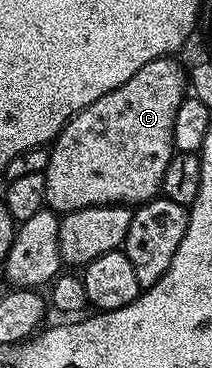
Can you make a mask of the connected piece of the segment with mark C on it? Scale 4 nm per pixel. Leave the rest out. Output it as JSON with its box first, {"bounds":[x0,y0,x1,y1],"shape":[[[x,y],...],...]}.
{"bounds":[44,58,188,214],"shape":[[[159,58],[148,62],[140,70],[136,70],[136,74],[132,74],[132,78],[128,78],[128,82],[121,84],[116,90],[112,90],[108,94],[104,94],[100,98],[96,98],[96,102],[92,102],[86,108],[81,108],[71,116],[70,121],[62,127],[62,131],[58,133],[53,141],[52,147],[49,149],[50,161],[47,164],[44,173],[46,177],[46,204],[53,208],[59,214],[75,212],[78,208],[96,208],[103,204],[124,204],[127,206],[139,206],[146,203],[147,200],[153,200],[161,193],[162,179],[170,165],[170,159],[176,155],[174,147],[174,123],[176,122],[176,110],[180,110],[183,100],[188,95],[188,72],[184,67],[174,61],[174,58]]]}

